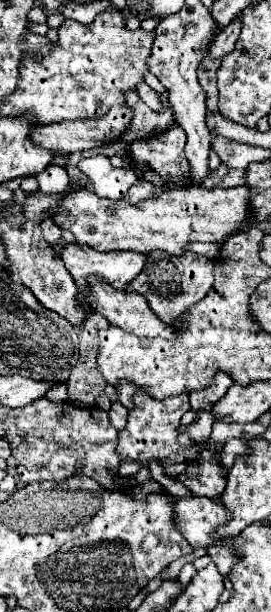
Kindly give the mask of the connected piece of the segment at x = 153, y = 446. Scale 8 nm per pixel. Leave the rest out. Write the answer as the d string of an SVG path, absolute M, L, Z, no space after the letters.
M142 393L134 395L134 409L128 413L128 425L124 431L118 435L118 453L122 453L124 461L140 461L148 467L150 459L156 459L162 463L164 473L170 479L176 479L184 483L194 495L204 495L204 497L220 497L226 485L226 473L216 459L214 447L204 441L204 443L192 443L190 449L180 449L176 437L178 437L178 425L182 415L190 411L188 403L188 393L168 397L166 401L150 401L150 397L142 397Z

